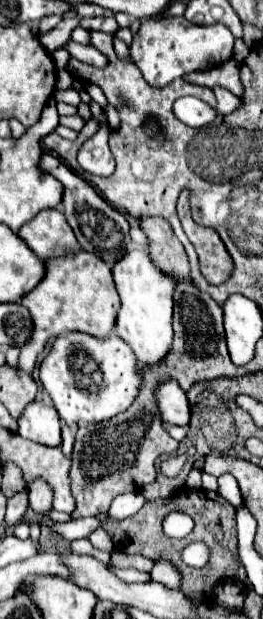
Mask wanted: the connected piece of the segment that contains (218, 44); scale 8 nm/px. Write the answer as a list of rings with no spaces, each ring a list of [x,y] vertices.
[[[185,17],[147,19],[141,23],[131,43],[131,59],[143,73],[145,81],[153,87],[165,87],[191,71],[213,69],[231,59],[231,51],[233,35],[225,25],[215,23],[209,27],[197,27],[185,21]]]

